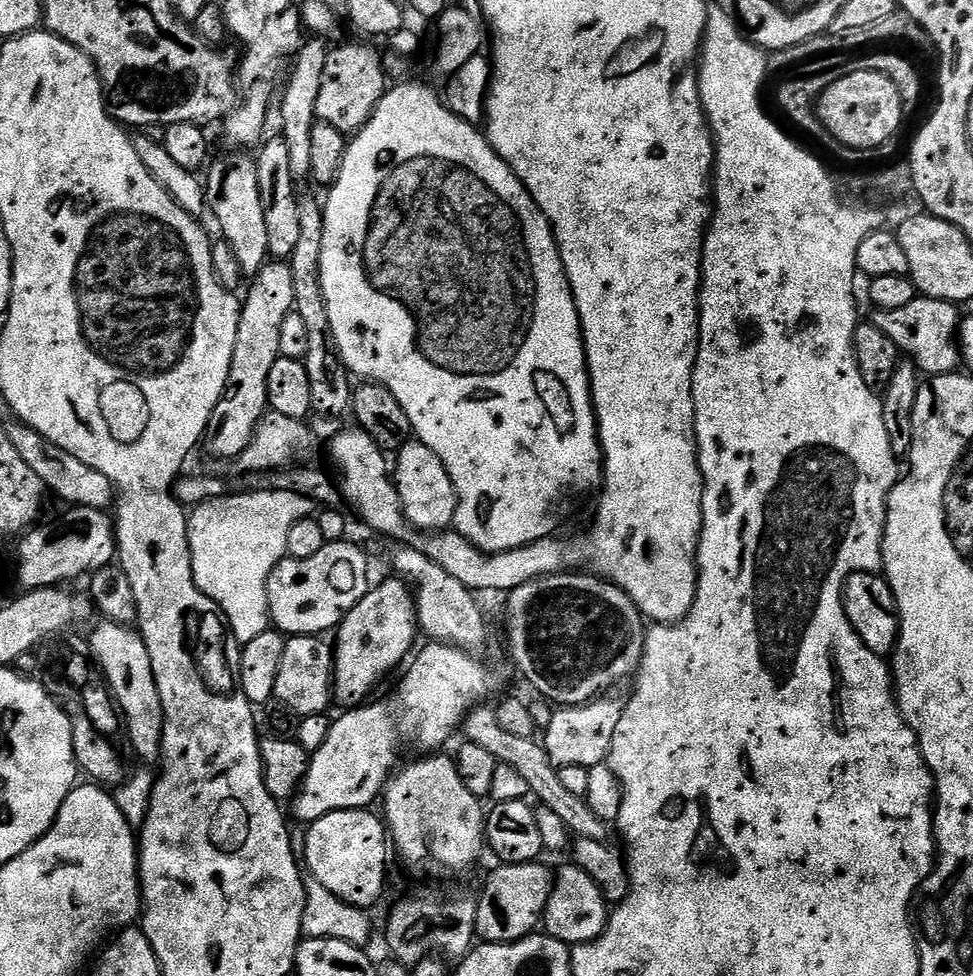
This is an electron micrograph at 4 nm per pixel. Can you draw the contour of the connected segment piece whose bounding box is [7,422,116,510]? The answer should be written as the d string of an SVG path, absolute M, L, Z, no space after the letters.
M12 422L7 425L7 430L10 443L14 445L14 450L18 450L22 462L26 462L26 466L30 466L30 470L34 470L38 478L42 478L45 489L51 495L53 492L58 499L65 500L65 505L74 508L108 510L113 507L116 489L112 487L106 474L98 474L94 466L86 466L86 462L74 458L74 454L66 454L62 446L54 446L54 442L42 438L42 434L38 434L26 424Z

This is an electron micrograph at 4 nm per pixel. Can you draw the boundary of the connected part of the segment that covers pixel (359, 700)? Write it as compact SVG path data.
M395 579L384 580L377 588L376 585L369 587L368 593L335 629L332 695L337 705L345 704L345 709L363 705L371 697L368 695L375 690L376 683L390 675L400 663L403 665L413 651L412 643L418 637L414 592L403 579Z

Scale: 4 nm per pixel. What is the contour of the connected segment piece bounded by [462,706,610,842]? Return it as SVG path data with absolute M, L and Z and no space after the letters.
M477 706L469 712L462 725L463 739L474 746L483 746L489 754L494 754L497 765L504 767L505 764L506 767L513 768L524 779L525 786L540 799L539 803L543 807L554 810L554 814L558 814L558 818L566 822L568 831L573 837L581 840L607 841L609 825L603 824L594 814L594 810L590 810L588 801L584 797L570 794L570 790L566 790L556 765L546 754L543 743L536 738L521 738L509 734L507 730L502 730L502 726L498 726L495 707L483 707Z

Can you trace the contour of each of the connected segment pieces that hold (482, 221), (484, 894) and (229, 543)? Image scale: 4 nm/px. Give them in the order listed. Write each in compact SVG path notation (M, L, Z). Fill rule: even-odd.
M400 84L396 92L392 90L385 91L383 98L378 102L370 122L361 132L348 140L348 149L344 155L344 161L340 167L338 178L332 183L332 187L327 189L325 199L322 204L324 213L324 233L322 234L322 262L320 263L320 281L322 282L322 294L326 302L326 310L330 314L330 330L332 331L332 340L336 344L336 351L340 353L340 358L344 365L348 367L349 373L353 377L361 376L359 379L364 382L375 382L381 384L406 410L406 418L412 424L412 431L415 439L422 441L446 466L446 470L452 475L452 481L456 487L456 522L455 531L465 536L474 547L479 548L481 552L509 552L515 548L521 548L527 544L533 544L539 540L549 539L552 532L560 524L560 515L564 512L564 504L571 502L575 496L584 496L587 492L592 492L601 487L604 483L604 452L600 448L600 433L596 427L596 407L592 405L592 381L588 375L588 356L584 353L584 333L580 330L580 315L574 302L572 287L568 281L568 275L564 272L564 263L560 257L560 251L556 245L556 236L552 232L550 222L546 214L530 198L526 186L522 186L520 179L514 174L514 170L492 149L492 144L488 141L487 135L477 125L468 123L461 116L455 116L448 105L432 88L427 88L424 84Z
M544 862L500 864L488 876L476 901L476 935L486 944L512 944L541 927L552 893L553 873Z
M243 490L235 496L229 494L220 496L217 500L208 500L204 504L197 504L191 509L188 518L188 541L190 542L190 550L192 551L192 569L194 570L194 582L197 586L210 597L214 602L220 604L220 608L226 614L228 619L228 627L235 634L236 640L241 644L249 644L254 638L258 638L258 634L269 631L270 617L268 615L268 579L272 571L276 569L277 564L286 556L286 537L290 534L290 530L294 527L294 522L299 520L307 520L313 515L314 505L310 498L306 498L302 494L294 494L286 490L274 490L273 492L253 492L251 490Z

